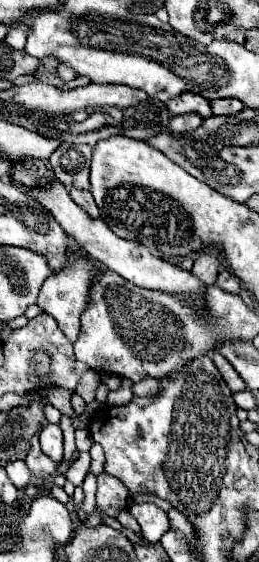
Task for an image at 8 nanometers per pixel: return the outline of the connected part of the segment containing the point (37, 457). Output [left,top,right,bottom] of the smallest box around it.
[25,433,57,483]

